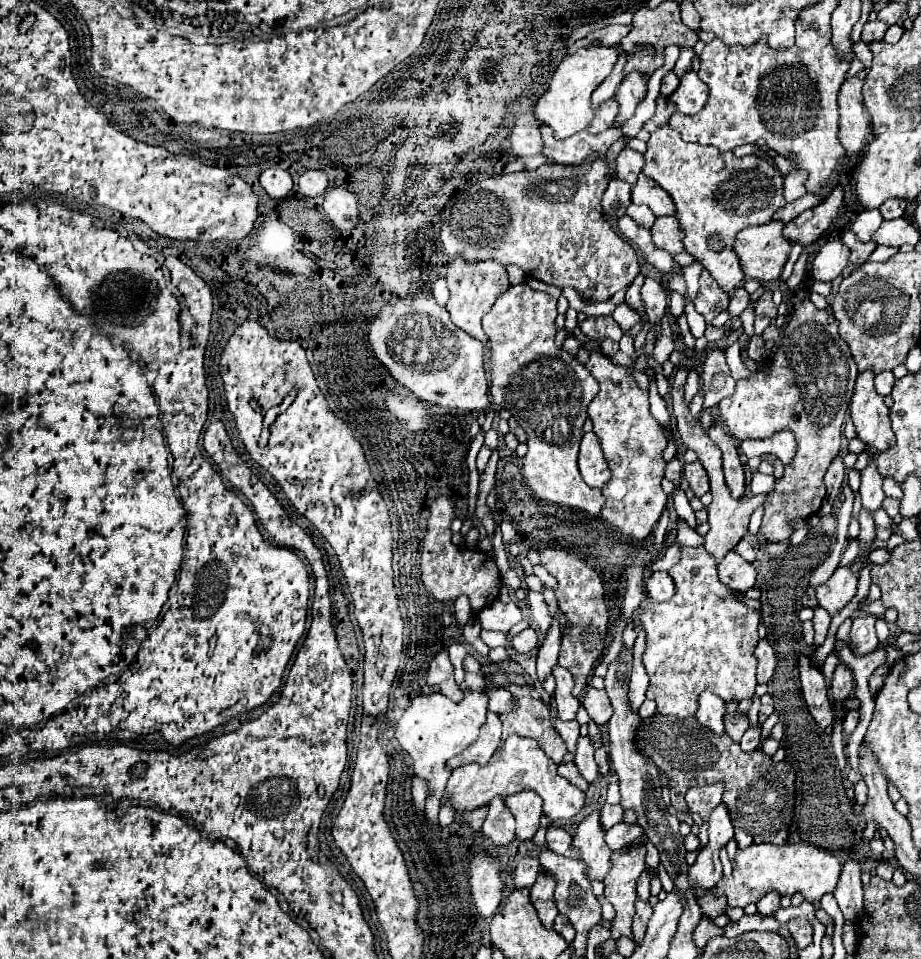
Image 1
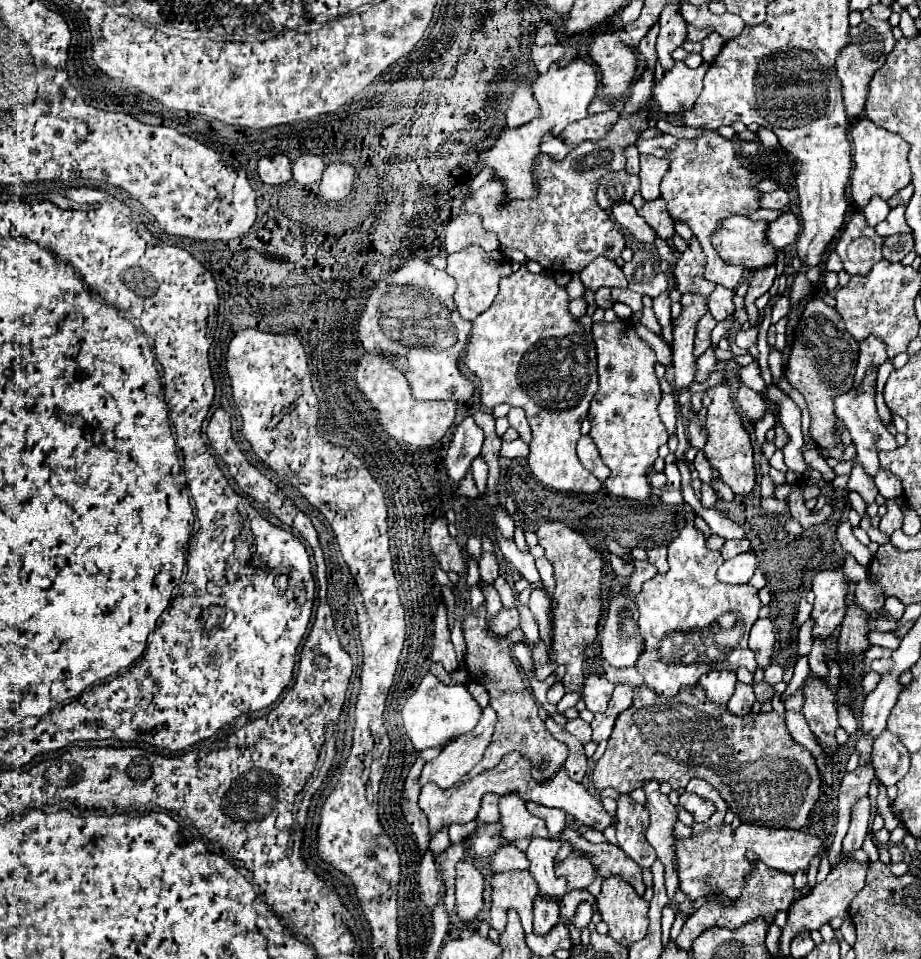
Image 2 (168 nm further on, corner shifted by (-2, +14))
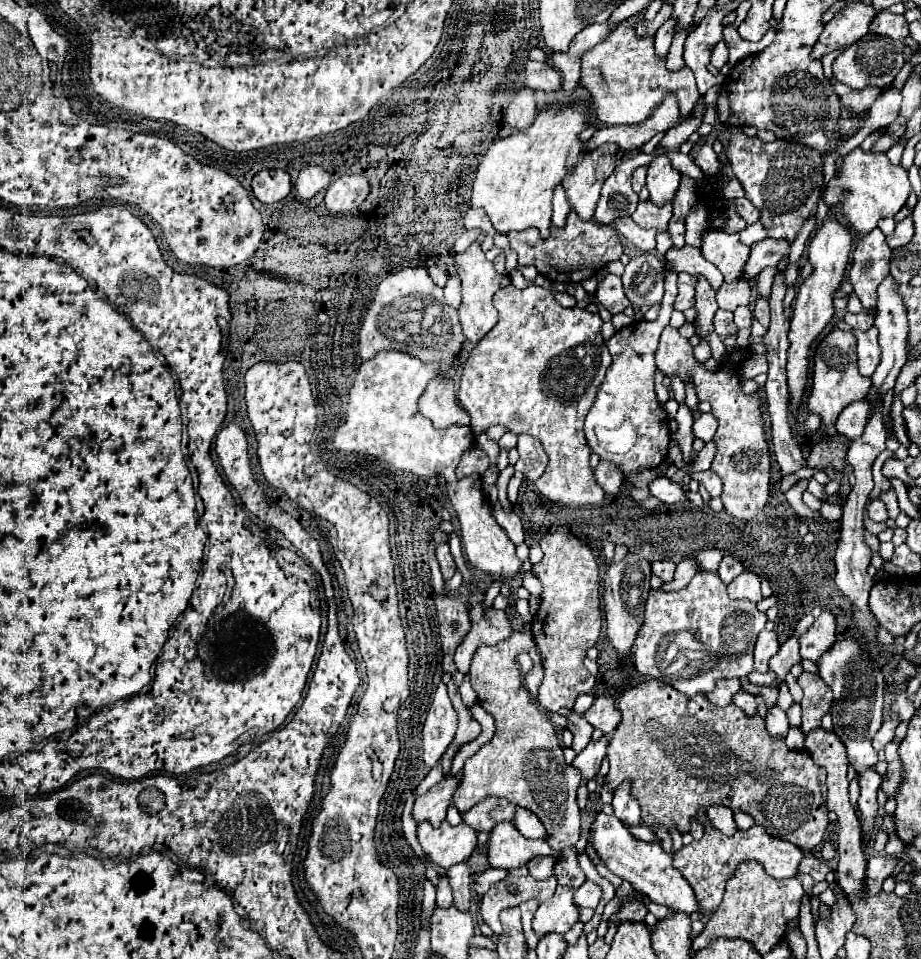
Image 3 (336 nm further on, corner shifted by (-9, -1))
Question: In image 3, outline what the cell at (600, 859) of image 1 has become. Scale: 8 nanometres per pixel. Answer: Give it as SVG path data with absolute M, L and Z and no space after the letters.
M556 887L554 897L548 903L538 905L532 927L538 937L546 933L564 935L580 917L580 907L574 903L574 887Z

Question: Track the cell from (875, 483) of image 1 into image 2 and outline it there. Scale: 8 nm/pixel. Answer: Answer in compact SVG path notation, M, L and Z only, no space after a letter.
M869 368L865 372L865 378L861 380L859 386L853 386L851 390L847 390L841 396L835 396L835 416L843 422L843 426L849 430L853 444L857 448L857 456L865 468L865 472L869 476L875 476L879 472L879 450L895 450L897 442L895 438L889 434L889 430L885 428L885 424L881 422L877 408L875 408L875 384L877 384L877 370Z

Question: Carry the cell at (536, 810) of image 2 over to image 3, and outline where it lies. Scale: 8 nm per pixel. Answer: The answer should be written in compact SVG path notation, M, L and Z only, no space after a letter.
M518 807L514 825L526 839L546 839L546 827L542 827L542 823L538 823L538 817L532 811Z

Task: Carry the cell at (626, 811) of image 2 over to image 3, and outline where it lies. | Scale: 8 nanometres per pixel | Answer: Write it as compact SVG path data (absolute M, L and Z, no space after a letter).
M622 783L622 787L616 789L614 799L612 799L612 807L614 807L614 815L618 819L622 819L628 825L634 827L642 827L642 817L640 817L640 805L636 799L630 797L630 783Z

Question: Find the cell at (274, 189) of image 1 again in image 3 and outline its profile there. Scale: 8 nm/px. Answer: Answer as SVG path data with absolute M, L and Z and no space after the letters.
M264 169L254 175L252 191L262 203L276 203L292 193L292 181L290 175L282 169Z

